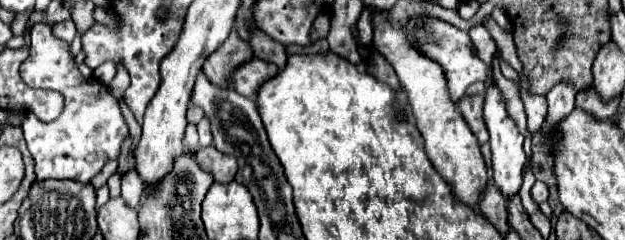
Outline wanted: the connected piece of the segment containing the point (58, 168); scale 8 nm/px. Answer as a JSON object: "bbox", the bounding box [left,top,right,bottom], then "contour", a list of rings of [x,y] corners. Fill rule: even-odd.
{"bbox":[21,23,127,184],"contour":[[[36,23],[30,33],[30,52],[29,58],[23,62],[21,68],[21,78],[27,86],[43,86],[43,88],[51,88],[57,90],[65,96],[65,108],[61,112],[61,116],[53,122],[41,122],[35,114],[27,112],[21,124],[29,152],[35,160],[35,174],[37,180],[45,180],[45,178],[69,178],[69,180],[77,180],[81,184],[89,184],[93,180],[93,176],[97,176],[103,168],[103,164],[110,159],[117,160],[123,138],[127,136],[127,124],[121,116],[121,110],[117,106],[115,96],[107,90],[105,84],[97,82],[95,78],[83,78],[81,72],[77,70],[71,54],[69,54],[69,44],[63,40],[57,40],[51,34],[51,26],[47,23]]]}

